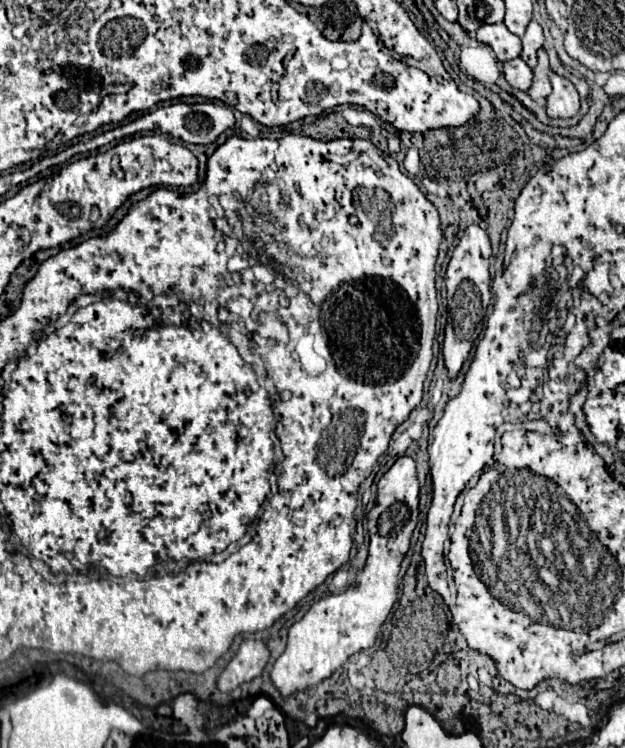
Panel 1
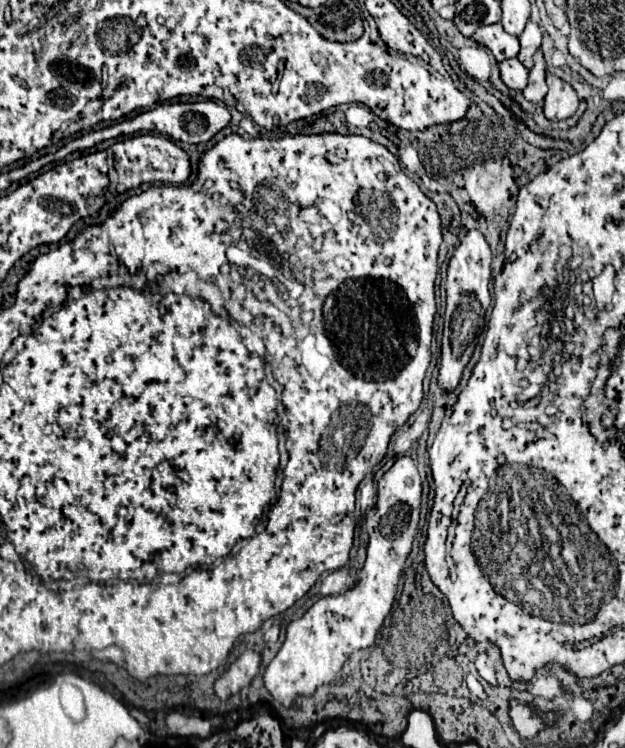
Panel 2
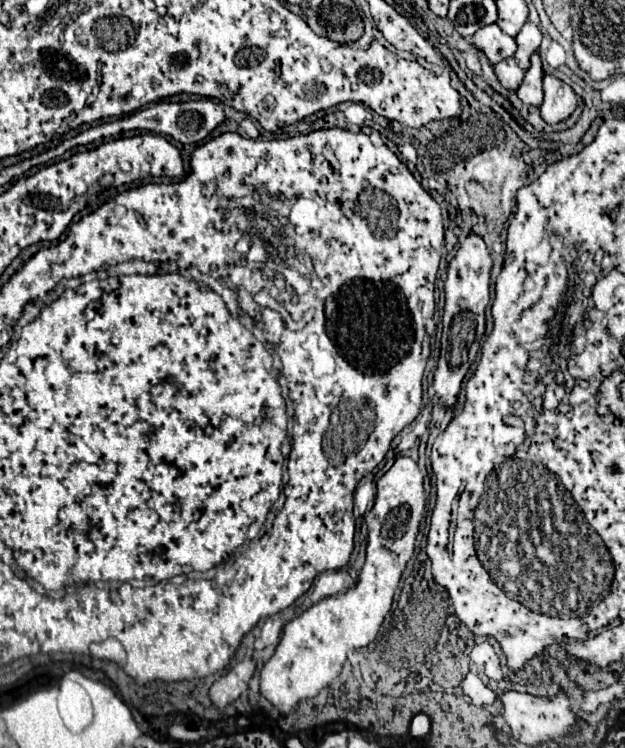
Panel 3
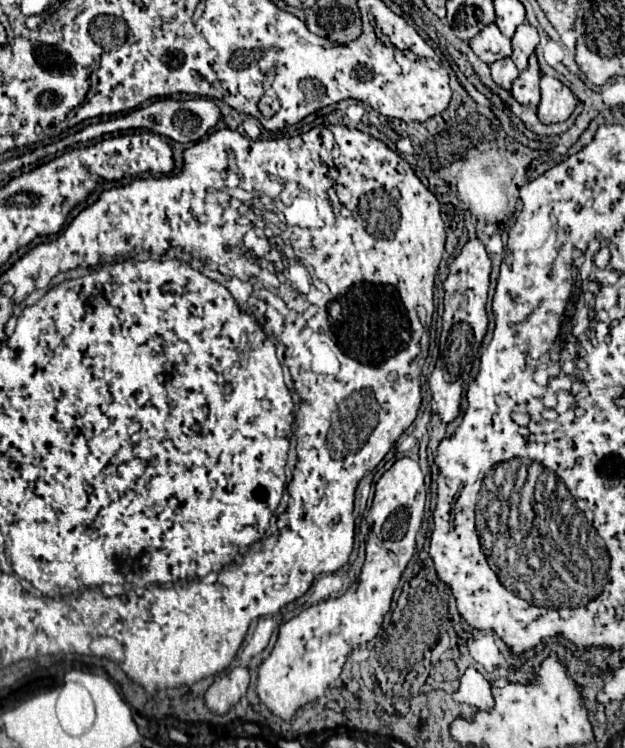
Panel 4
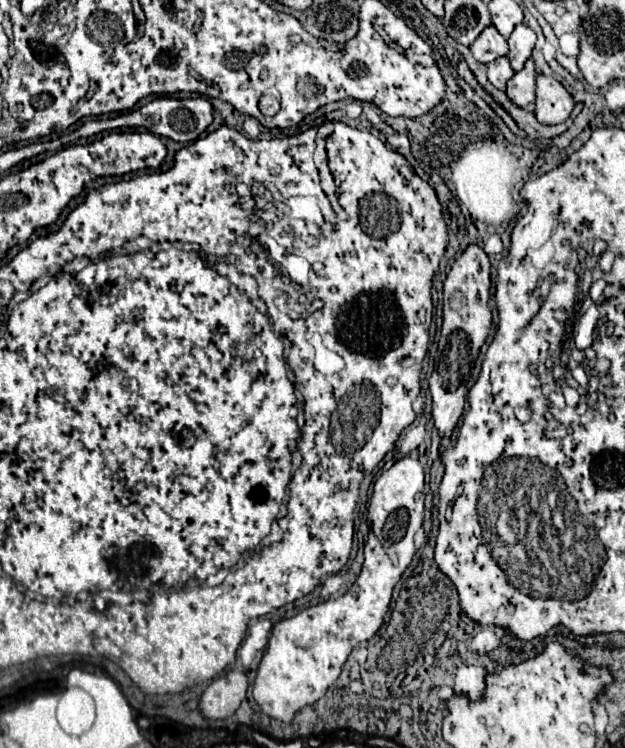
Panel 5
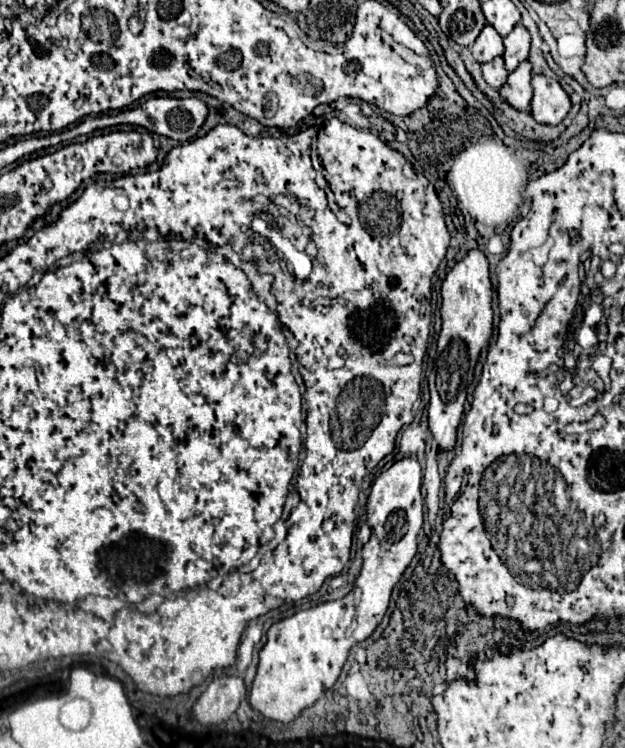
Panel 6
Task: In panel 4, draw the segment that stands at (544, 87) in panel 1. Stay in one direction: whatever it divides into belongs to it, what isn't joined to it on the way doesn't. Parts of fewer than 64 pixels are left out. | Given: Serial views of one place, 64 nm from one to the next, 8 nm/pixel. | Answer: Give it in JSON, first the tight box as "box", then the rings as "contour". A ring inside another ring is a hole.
{"box":[512,54,540,108],"contour":[[[532,54],[528,60],[528,68],[520,72],[520,76],[512,82],[512,96],[526,108],[536,108],[540,102],[540,68],[536,56]]]}

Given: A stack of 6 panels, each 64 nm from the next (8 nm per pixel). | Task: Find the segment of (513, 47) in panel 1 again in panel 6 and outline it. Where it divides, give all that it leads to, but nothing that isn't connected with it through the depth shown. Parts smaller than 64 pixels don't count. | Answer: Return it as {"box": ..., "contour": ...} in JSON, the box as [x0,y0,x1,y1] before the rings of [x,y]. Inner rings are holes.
{"box":[470,24,504,62],"contour":[[[486,24],[480,32],[480,36],[476,38],[474,46],[470,48],[472,56],[476,58],[476,62],[488,62],[488,60],[494,60],[496,56],[502,56],[504,54],[504,44],[502,44],[502,36],[490,26]]]}

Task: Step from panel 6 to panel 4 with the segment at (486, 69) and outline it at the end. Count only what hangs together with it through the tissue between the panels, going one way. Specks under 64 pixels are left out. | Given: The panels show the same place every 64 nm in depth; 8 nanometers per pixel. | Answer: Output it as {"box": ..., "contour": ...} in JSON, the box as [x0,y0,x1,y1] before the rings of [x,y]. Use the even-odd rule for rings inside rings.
{"box":[490,58,520,90],"contour":[[[502,58],[502,60],[494,62],[494,64],[490,66],[490,72],[492,72],[492,80],[494,80],[500,88],[504,88],[504,90],[510,90],[512,82],[514,82],[516,76],[520,74],[518,68],[512,64],[510,58]]]}

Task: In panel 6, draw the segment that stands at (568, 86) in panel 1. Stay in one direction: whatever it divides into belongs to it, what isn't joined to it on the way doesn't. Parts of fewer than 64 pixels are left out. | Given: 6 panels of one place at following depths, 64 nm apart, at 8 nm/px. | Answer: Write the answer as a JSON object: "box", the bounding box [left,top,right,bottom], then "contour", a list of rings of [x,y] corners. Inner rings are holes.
{"box":[530,76,570,124],"contour":[[[548,76],[532,78],[534,96],[530,102],[530,114],[540,124],[558,124],[570,112],[570,98],[558,84],[558,80]]]}

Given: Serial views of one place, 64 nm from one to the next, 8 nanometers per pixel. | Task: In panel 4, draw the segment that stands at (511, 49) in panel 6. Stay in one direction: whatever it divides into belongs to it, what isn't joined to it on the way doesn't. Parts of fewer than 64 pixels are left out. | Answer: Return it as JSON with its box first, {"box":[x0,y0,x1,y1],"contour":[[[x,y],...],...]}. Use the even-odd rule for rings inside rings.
{"box":[510,22,538,70],"contour":[[[528,22],[520,24],[512,36],[512,54],[510,54],[518,70],[524,70],[528,66],[528,56],[536,50],[536,46],[538,46],[538,30]]]}

